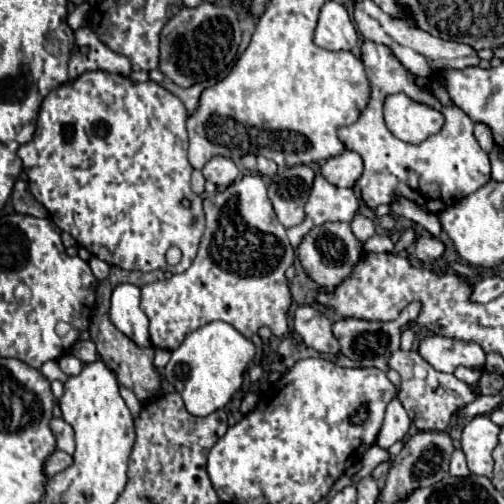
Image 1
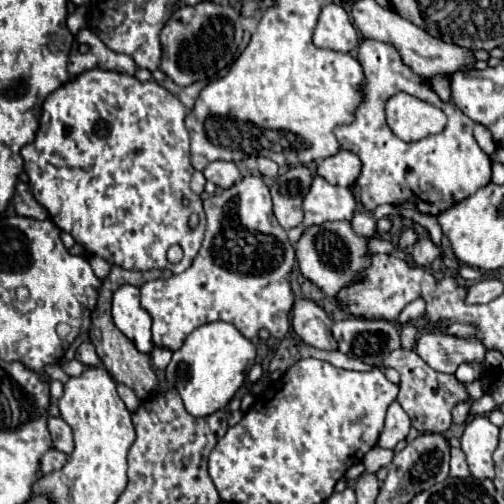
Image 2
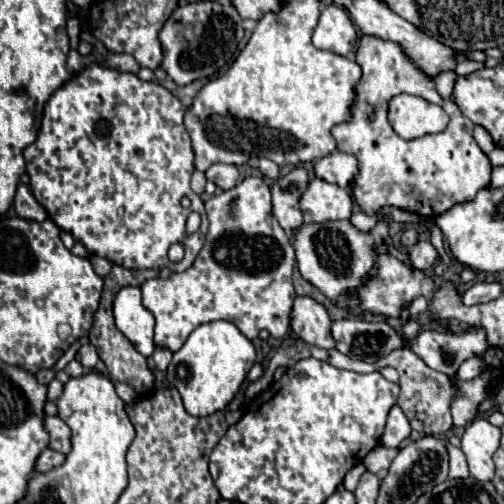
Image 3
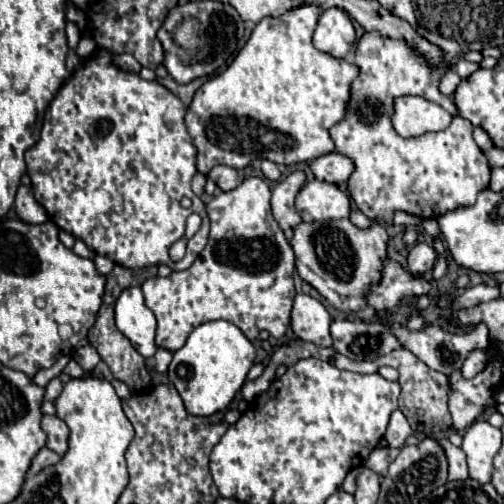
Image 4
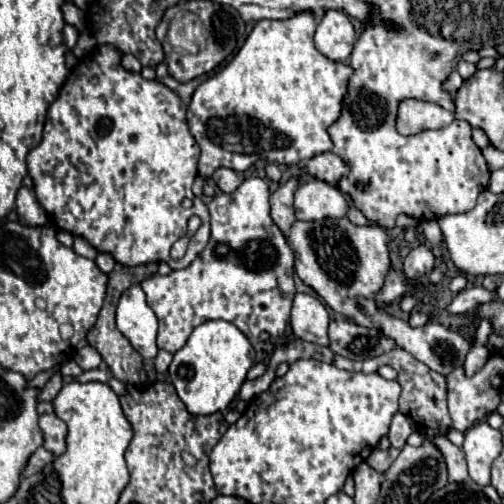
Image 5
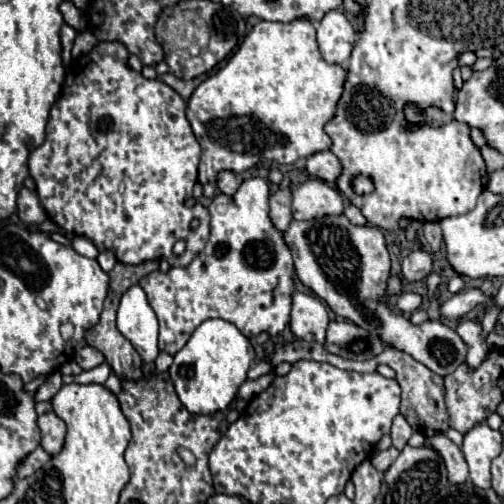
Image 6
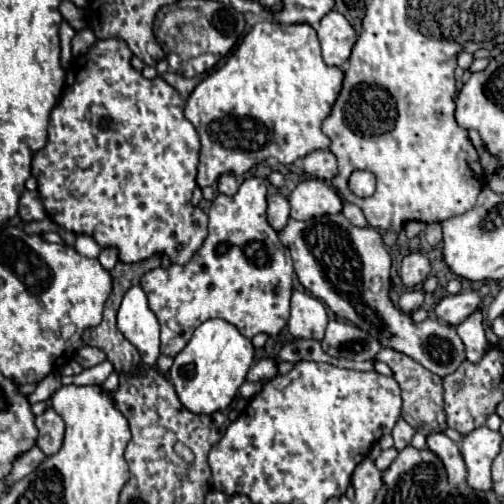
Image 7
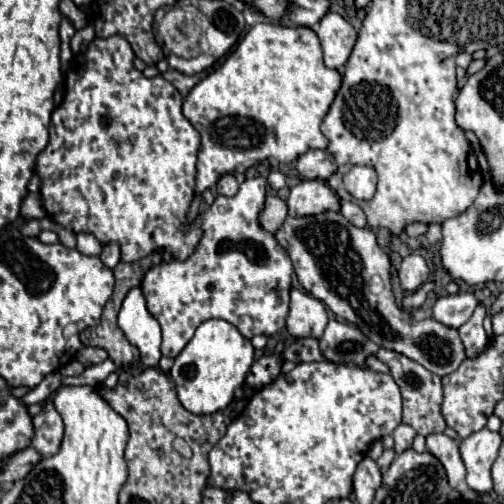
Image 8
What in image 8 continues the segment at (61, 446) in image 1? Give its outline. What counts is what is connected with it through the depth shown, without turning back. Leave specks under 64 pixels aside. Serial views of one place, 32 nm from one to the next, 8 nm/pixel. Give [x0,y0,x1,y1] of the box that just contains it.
[30,400,62,458]

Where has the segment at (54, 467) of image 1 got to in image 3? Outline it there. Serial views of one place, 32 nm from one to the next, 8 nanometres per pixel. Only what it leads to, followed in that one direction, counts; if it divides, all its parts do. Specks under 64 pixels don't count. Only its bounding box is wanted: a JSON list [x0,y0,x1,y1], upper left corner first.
[34,448,64,472]

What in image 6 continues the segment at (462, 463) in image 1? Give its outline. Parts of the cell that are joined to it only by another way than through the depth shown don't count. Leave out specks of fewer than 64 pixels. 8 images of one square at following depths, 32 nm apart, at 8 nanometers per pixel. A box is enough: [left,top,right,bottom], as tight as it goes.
[428,434,468,484]

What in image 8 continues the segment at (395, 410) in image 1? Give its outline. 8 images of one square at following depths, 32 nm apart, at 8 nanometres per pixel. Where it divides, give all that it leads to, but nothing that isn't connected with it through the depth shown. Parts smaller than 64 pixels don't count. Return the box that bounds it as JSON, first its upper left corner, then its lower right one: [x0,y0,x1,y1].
[392,424,416,454]

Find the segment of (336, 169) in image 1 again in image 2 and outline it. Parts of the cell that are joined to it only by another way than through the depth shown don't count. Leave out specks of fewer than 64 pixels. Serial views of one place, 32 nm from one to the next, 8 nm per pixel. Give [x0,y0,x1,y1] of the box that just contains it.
[316,150,360,186]

